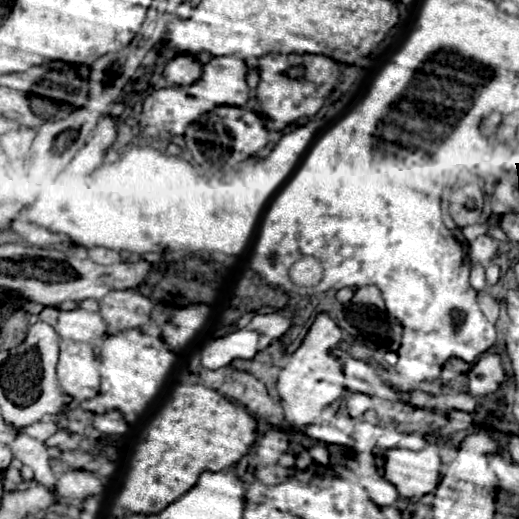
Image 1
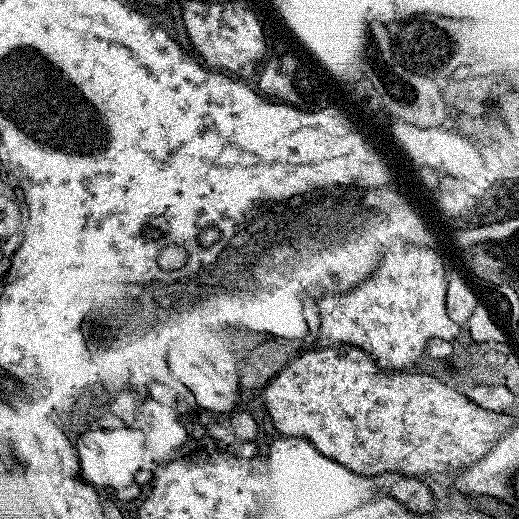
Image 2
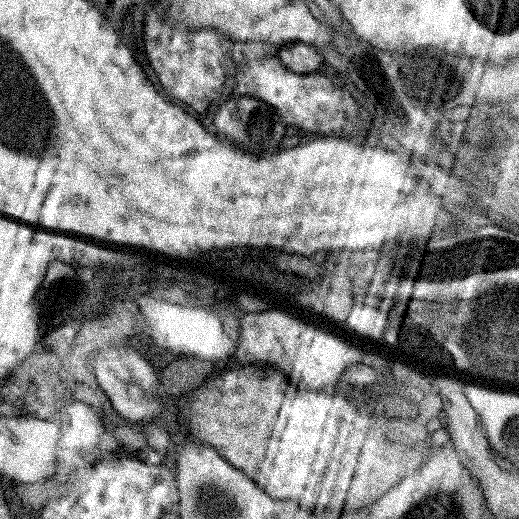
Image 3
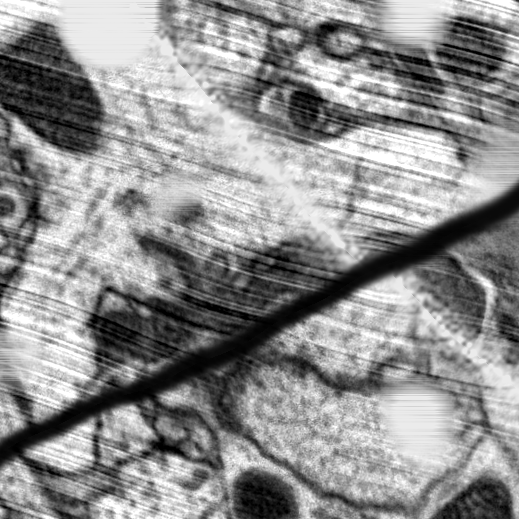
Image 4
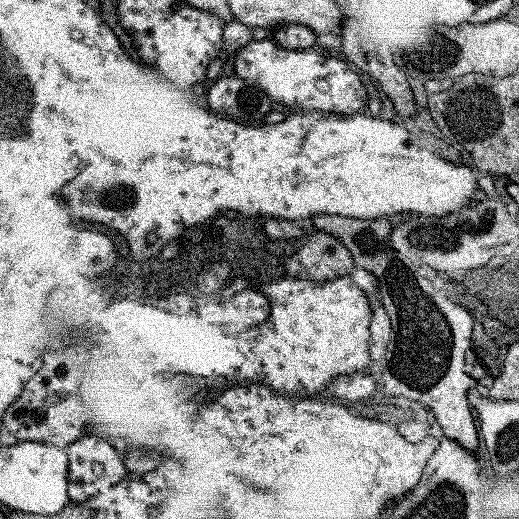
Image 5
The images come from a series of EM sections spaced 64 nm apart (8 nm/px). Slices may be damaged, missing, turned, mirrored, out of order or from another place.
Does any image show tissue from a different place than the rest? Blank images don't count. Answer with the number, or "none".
none

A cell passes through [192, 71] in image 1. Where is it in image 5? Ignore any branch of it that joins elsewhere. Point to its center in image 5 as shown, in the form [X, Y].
[290, 37]

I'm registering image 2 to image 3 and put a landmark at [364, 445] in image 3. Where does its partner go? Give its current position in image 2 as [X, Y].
[460, 411]

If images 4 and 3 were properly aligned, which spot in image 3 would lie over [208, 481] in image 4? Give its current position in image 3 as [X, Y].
[162, 484]

